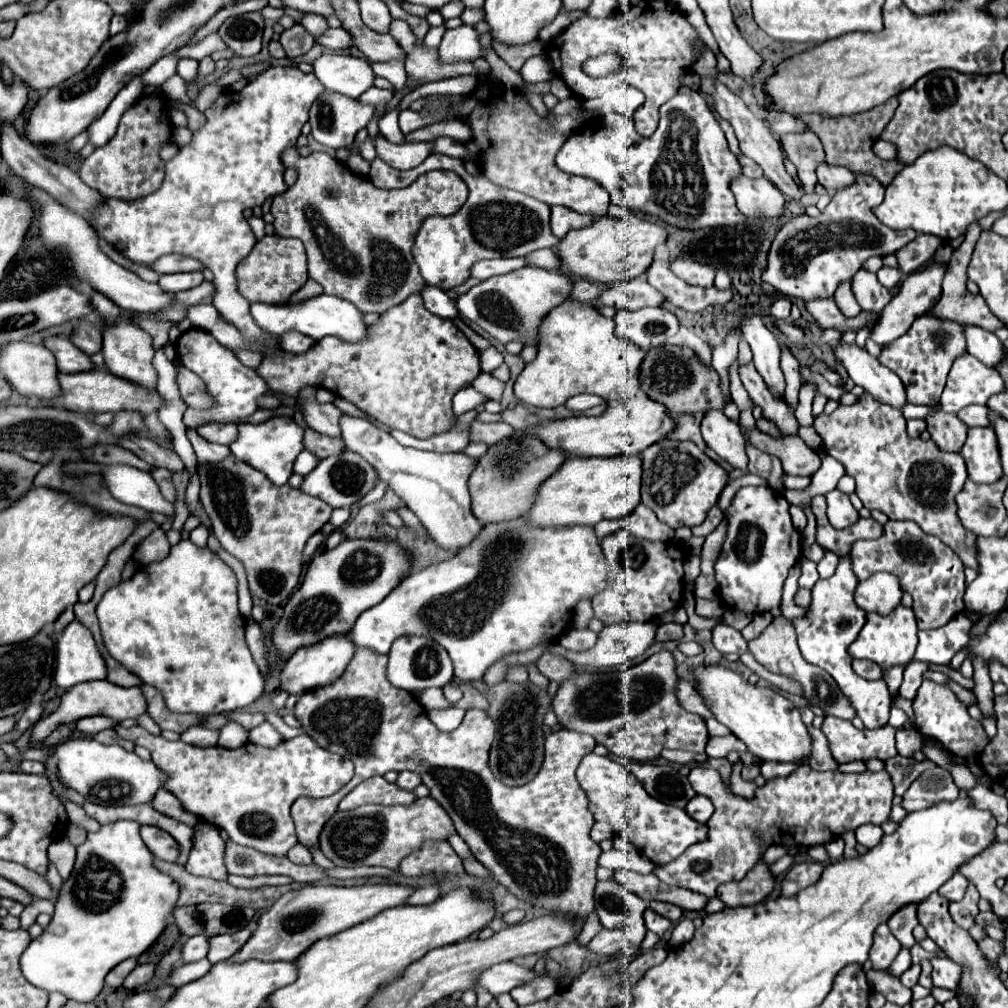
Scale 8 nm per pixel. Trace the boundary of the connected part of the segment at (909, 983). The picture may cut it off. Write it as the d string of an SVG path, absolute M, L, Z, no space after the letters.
M912 965L910 969L906 969L906 971L902 973L900 981L902 981L902 985L906 985L906 987L914 987L914 985L918 983L918 975L920 975L920 965Z

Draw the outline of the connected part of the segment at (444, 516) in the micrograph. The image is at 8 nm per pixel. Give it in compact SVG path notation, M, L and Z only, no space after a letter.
M344 415L340 421L340 429L342 429L342 439L346 443L348 449L360 453L366 461L370 461L370 465L380 473L380 479L390 483L392 491L406 503L408 509L414 511L414 515L420 519L420 523L428 529L428 533L432 535L432 539L446 551L458 553L464 547L468 547L482 531L482 525L476 521L476 517L472 517L470 511L470 493L468 493L468 477L476 465L476 459L466 457L464 453L432 453L432 451L418 451L418 449L410 449L410 447L402 447L390 433L374 427L372 423L364 421L364 419L356 419L350 415Z

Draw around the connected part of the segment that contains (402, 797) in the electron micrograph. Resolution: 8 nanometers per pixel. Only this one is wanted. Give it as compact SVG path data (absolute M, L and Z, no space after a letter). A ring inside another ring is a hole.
M372 777L362 781L354 791L350 791L338 805L338 811L352 811L366 803L382 803L382 805L396 805L396 803L412 803L416 797L410 791L400 789L394 783L388 783L384 777Z

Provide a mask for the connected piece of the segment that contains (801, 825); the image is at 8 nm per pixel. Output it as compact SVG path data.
M800 765L786 777L768 779L756 789L752 799L734 795L720 771L710 767L692 767L688 781L696 793L706 795L716 807L706 823L708 839L688 847L676 861L656 867L656 875L668 885L692 889L706 897L714 897L720 883L742 879L770 845L826 845L846 831L856 831L864 823L882 825L890 819L894 799L894 783L886 771L840 773L814 771L808 765Z

